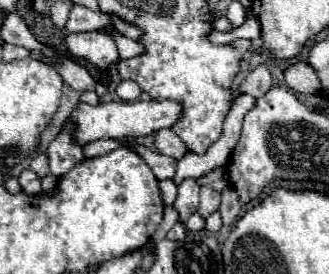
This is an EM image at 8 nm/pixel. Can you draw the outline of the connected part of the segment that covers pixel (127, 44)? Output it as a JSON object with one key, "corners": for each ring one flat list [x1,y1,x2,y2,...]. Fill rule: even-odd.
{"corners":[[112,36,112,38,118,44,118,52,120,52,122,60,128,60,128,58,134,58,134,56,146,52,146,48,142,44,138,44,138,42,134,42,134,40,126,38,126,36]]}

